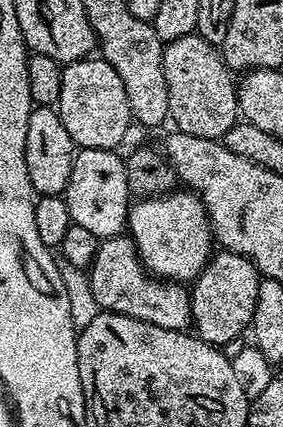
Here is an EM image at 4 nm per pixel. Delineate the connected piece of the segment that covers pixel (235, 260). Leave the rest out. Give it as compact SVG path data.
M226 250L216 251L189 288L194 335L206 344L227 346L243 331L246 333L257 306L260 279L259 271L249 258Z

